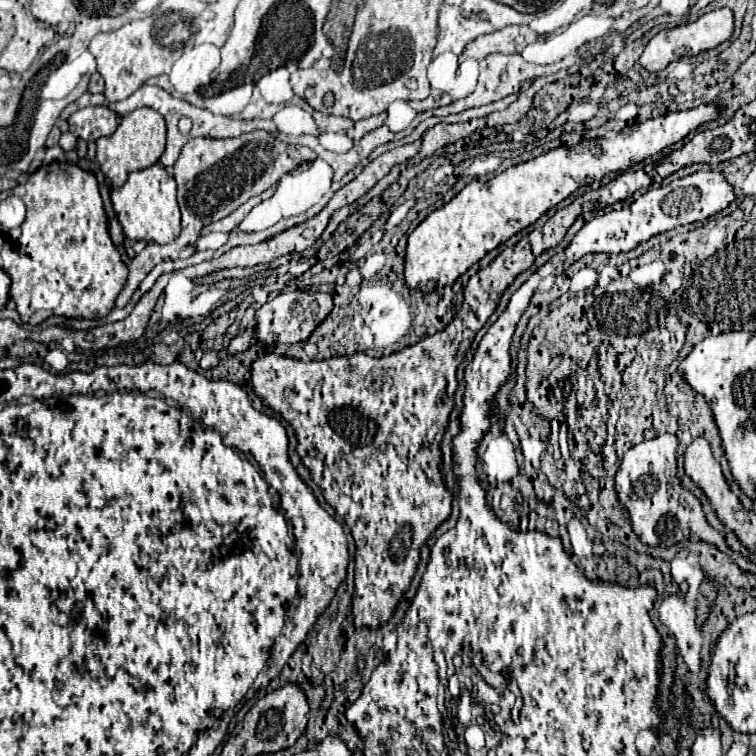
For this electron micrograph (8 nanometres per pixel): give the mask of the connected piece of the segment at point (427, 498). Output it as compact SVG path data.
M576 198L570 206L558 210L542 228L536 228L530 234L526 234L516 246L502 250L486 268L478 270L480 274L476 272L470 276L468 284L464 286L462 306L458 308L454 320L442 332L426 336L414 346L406 346L400 352L382 358L372 358L364 352L356 352L354 356L328 358L322 362L302 362L278 354L266 354L252 364L254 394L262 398L264 406L270 406L294 428L298 440L296 452L302 464L308 468L312 480L320 486L320 490L332 486L366 486L366 492L350 492L350 508L344 516L346 524L354 528L352 538L356 540L356 578L352 598L352 616L356 628L378 628L384 624L384 620L392 618L400 598L408 590L410 580L416 572L420 560L420 546L450 516L452 494L448 492L440 476L440 440L446 432L448 416L454 406L458 364L464 360L464 354L470 348L476 332L496 310L502 292L512 284L514 276L528 270L538 254L552 246L558 246L580 214L582 198Z

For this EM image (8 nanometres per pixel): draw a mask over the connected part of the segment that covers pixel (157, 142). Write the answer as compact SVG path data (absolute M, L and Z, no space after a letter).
M138 108L126 116L122 116L116 132L106 138L96 140L96 162L100 170L106 174L114 188L120 188L128 174L134 170L148 168L156 164L166 146L166 122L164 116L152 108Z

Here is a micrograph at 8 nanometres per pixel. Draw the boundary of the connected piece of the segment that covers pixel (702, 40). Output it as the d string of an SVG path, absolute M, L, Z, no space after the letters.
M720 8L720 10L712 10L702 14L698 20L688 22L684 26L676 26L670 30L662 30L658 32L644 48L642 56L640 56L640 66L646 68L648 72L660 72L664 70L670 62L680 60L682 56L696 56L698 52L716 48L718 44L722 44L724 40L728 40L734 32L734 16L730 8Z

